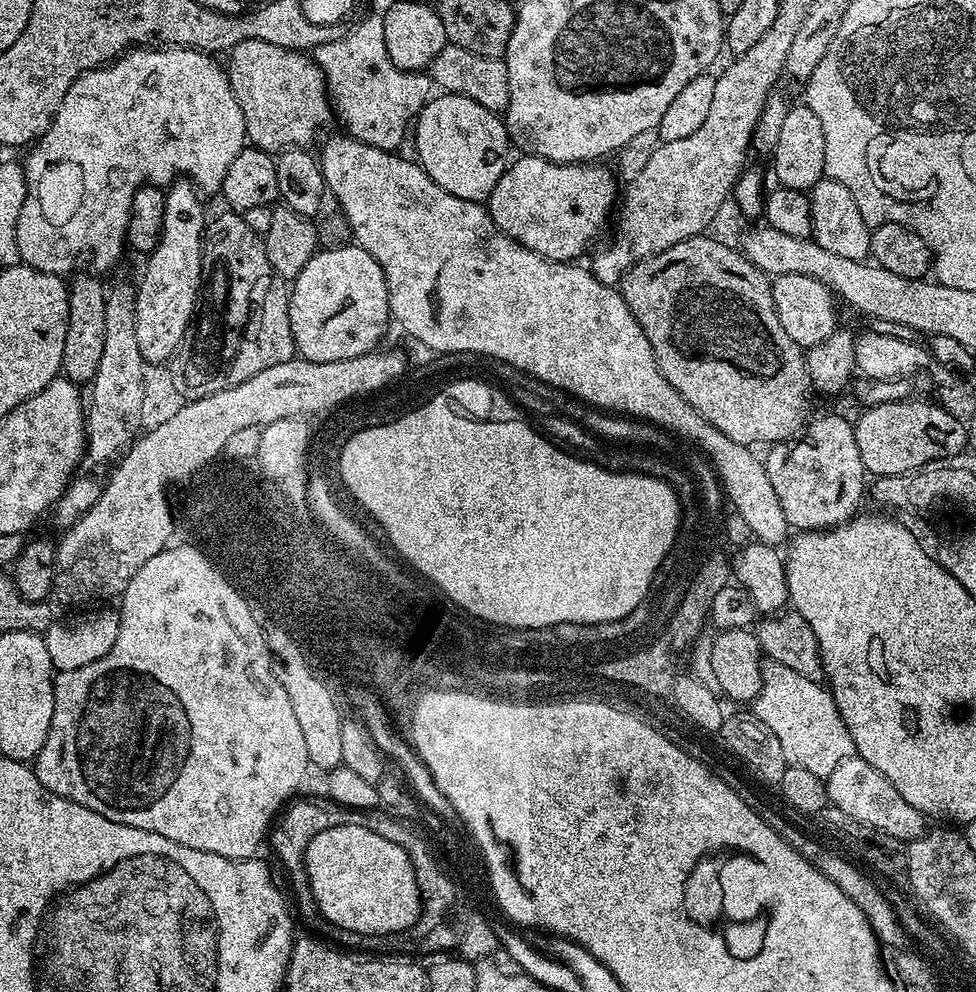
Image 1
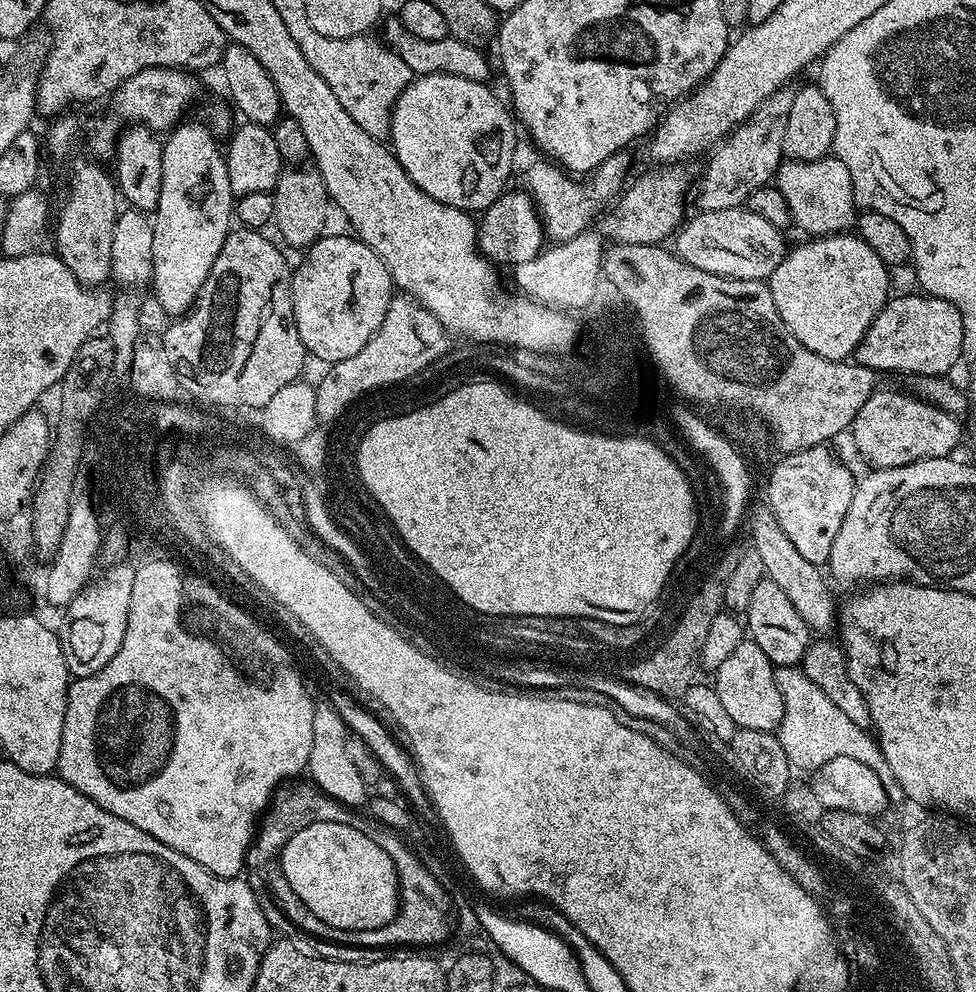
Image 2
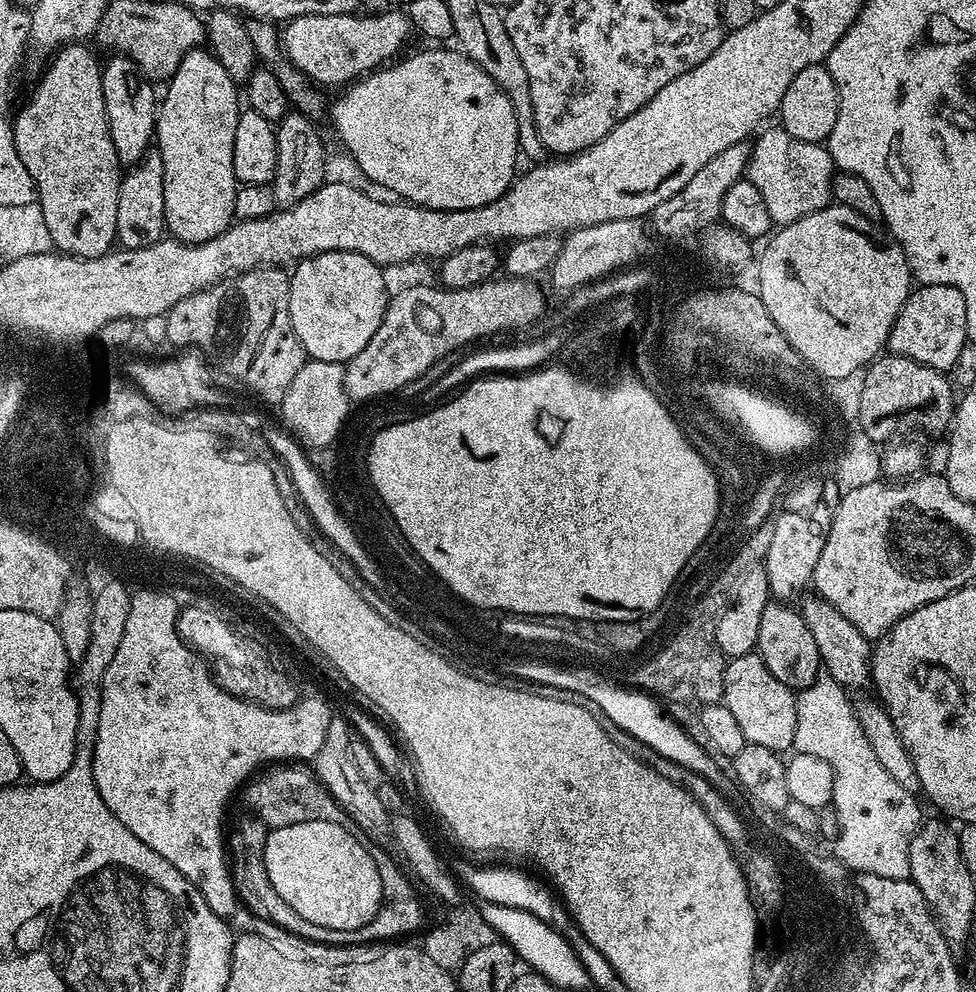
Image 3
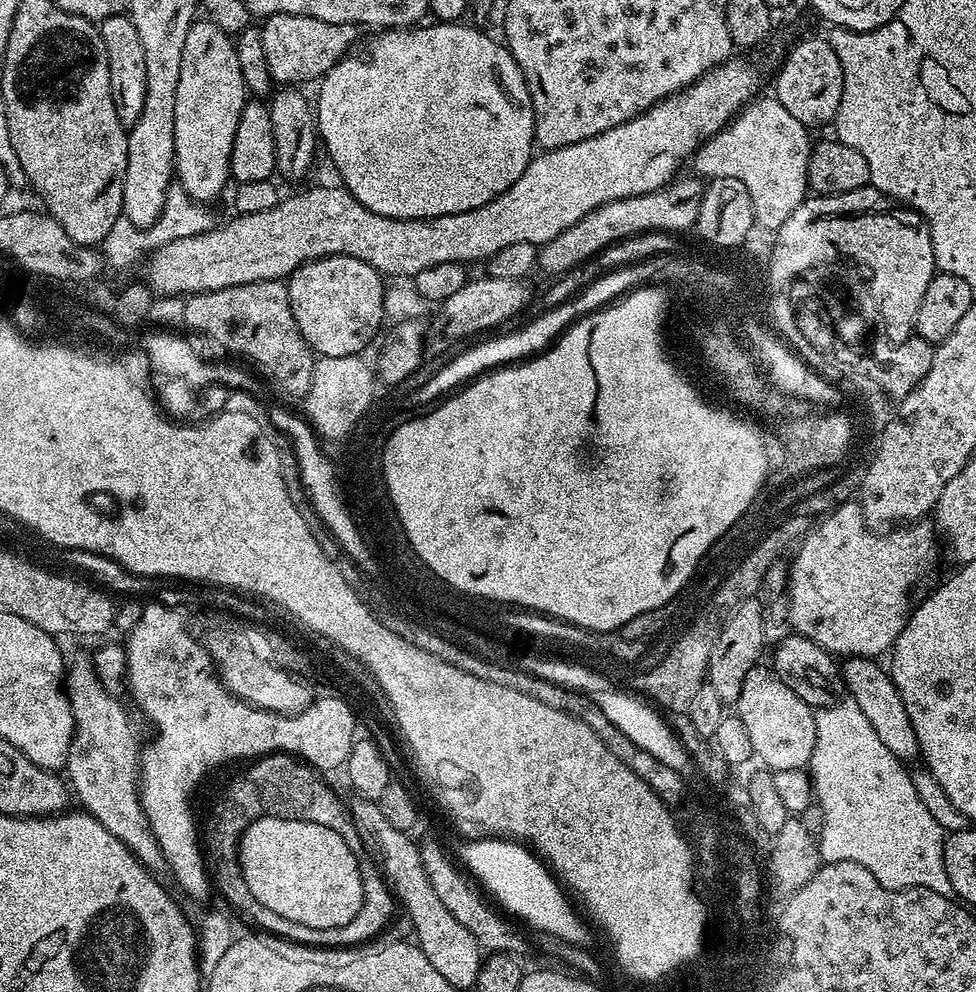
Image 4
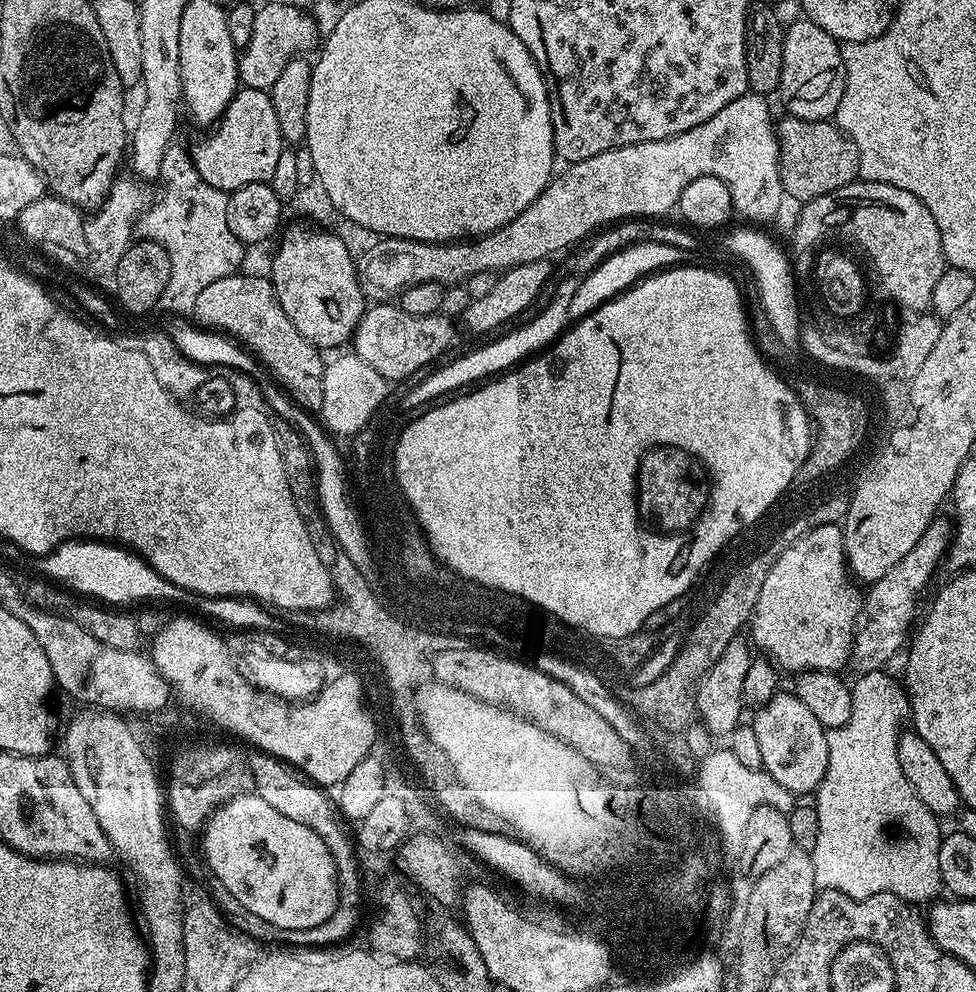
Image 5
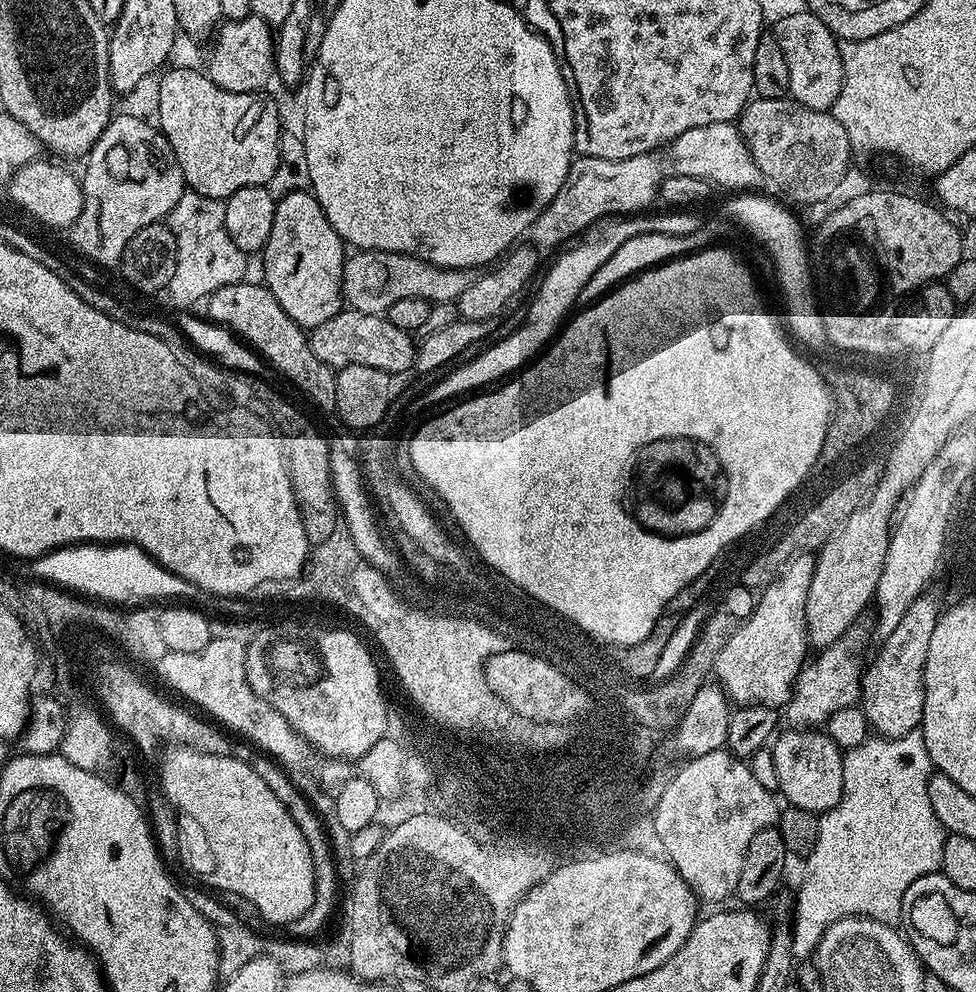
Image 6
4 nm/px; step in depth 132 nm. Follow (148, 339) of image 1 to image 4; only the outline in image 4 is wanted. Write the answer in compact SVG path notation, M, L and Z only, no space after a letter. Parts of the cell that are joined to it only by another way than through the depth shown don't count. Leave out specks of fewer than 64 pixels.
M207 18L193 20L186 30L186 46L182 46L182 74L178 78L178 95L174 105L174 176L190 198L211 202L220 196L220 191L230 184L232 167L230 158L234 150L234 134L242 118L246 103L246 89L242 78L242 66L238 66L238 54L233 37L222 31Z

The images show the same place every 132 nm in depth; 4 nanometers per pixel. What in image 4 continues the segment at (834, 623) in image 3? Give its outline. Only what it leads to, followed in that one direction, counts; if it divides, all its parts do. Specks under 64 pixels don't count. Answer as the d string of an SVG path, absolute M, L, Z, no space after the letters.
M849 656L843 661L842 679L847 695L858 702L858 710L862 710L863 716L870 721L874 734L878 734L878 739L885 744L886 750L890 750L890 754L894 754L894 758L901 762L917 759L920 747L914 726L910 722L910 714L906 714L906 706L902 706L902 698L891 675L885 669L883 672L876 664L879 663L875 659L866 656Z

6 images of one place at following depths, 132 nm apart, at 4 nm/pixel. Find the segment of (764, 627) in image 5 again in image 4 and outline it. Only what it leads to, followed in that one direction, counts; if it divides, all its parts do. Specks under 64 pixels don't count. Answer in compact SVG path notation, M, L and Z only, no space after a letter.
M842 503L833 508L819 521L821 523L805 538L800 544L800 549L796 552L796 557L790 563L788 573L788 618L791 627L799 635L810 638L818 646L822 646L826 651L832 653L836 658L847 658L849 656L866 656L869 658L880 658L880 655L887 653L892 645L896 643L898 634L906 626L910 615L910 603L908 604L908 591L912 584L920 584L936 568L936 563L940 560L940 548L936 545L938 532L927 519L921 518L915 522L909 522L903 526L893 527L891 530L876 531L869 528L864 520L864 511L860 509L859 503Z

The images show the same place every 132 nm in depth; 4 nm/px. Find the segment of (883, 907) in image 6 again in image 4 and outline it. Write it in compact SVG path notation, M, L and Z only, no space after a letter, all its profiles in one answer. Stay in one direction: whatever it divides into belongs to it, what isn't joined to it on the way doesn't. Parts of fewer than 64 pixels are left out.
M841 698L829 708L821 708L816 712L816 737L814 738L814 754L810 765L810 775L815 803L822 806L825 814L822 832L818 837L821 861L826 864L830 862L858 862L858 866L866 866L866 870L870 870L870 874L874 874L874 878L887 888L929 888L943 896L954 897L954 886L950 886L950 882L946 878L946 866L944 865L944 837L946 833L938 826L938 822L934 822L934 818L926 810L926 806L922 806L922 798L918 798L918 790L914 790L909 769L904 768L907 767L901 760L894 758L894 754L890 754L890 750L886 750L885 744L878 739L878 734L874 734L874 729L870 727L870 721L863 716L862 710L858 710L858 702L854 702L850 698Z

